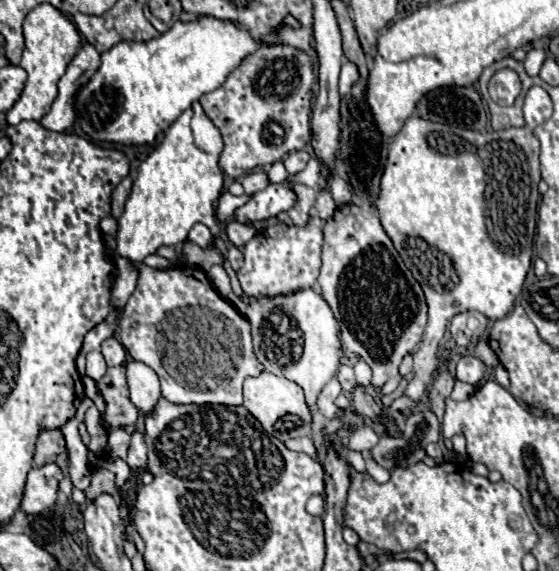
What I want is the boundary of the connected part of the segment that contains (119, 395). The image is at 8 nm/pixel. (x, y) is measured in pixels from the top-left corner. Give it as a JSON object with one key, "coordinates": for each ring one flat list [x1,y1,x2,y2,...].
{"coordinates":[[124,365,110,367,98,383,106,401,106,413,102,417,102,423,110,427,134,425,138,419,138,407,130,401]]}

